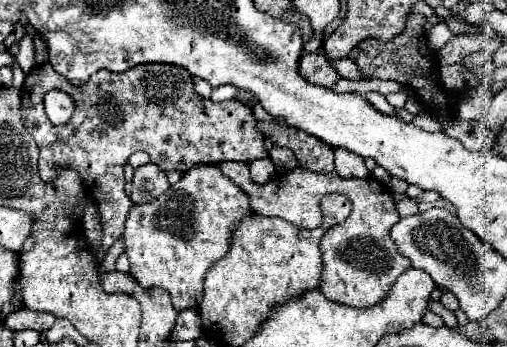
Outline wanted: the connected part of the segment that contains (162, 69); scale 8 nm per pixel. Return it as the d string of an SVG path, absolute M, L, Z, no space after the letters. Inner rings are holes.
M36 65L22 85L22 123L34 137L40 159L40 179L50 183L58 169L76 169L84 181L88 197L96 201L102 215L102 247L90 247L96 261L124 233L126 217L132 209L124 193L124 165L136 151L146 151L160 169L186 173L200 163L224 163L264 159L264 137L256 133L256 119L246 105L230 99L212 103L194 91L190 73L176 65L136 65L124 73L94 73L88 85L76 89L56 75L52 65ZM60 89L74 99L74 115L66 125L52 125L44 113L44 95Z

